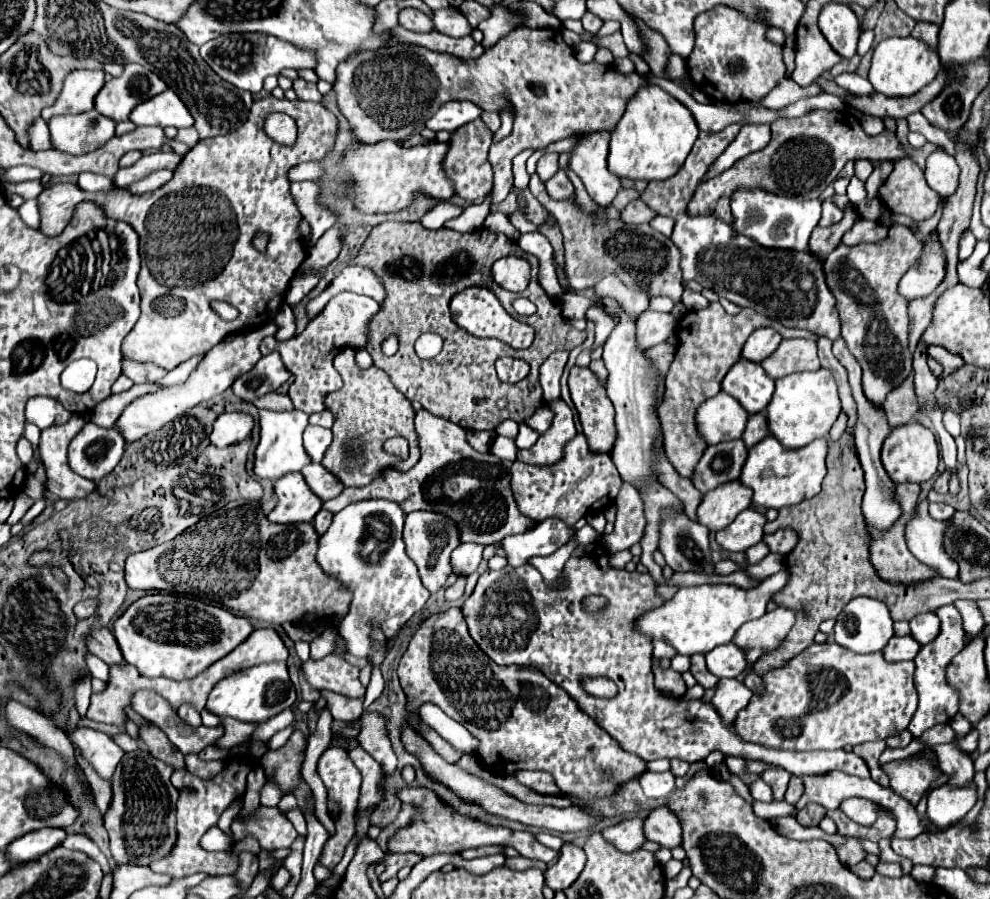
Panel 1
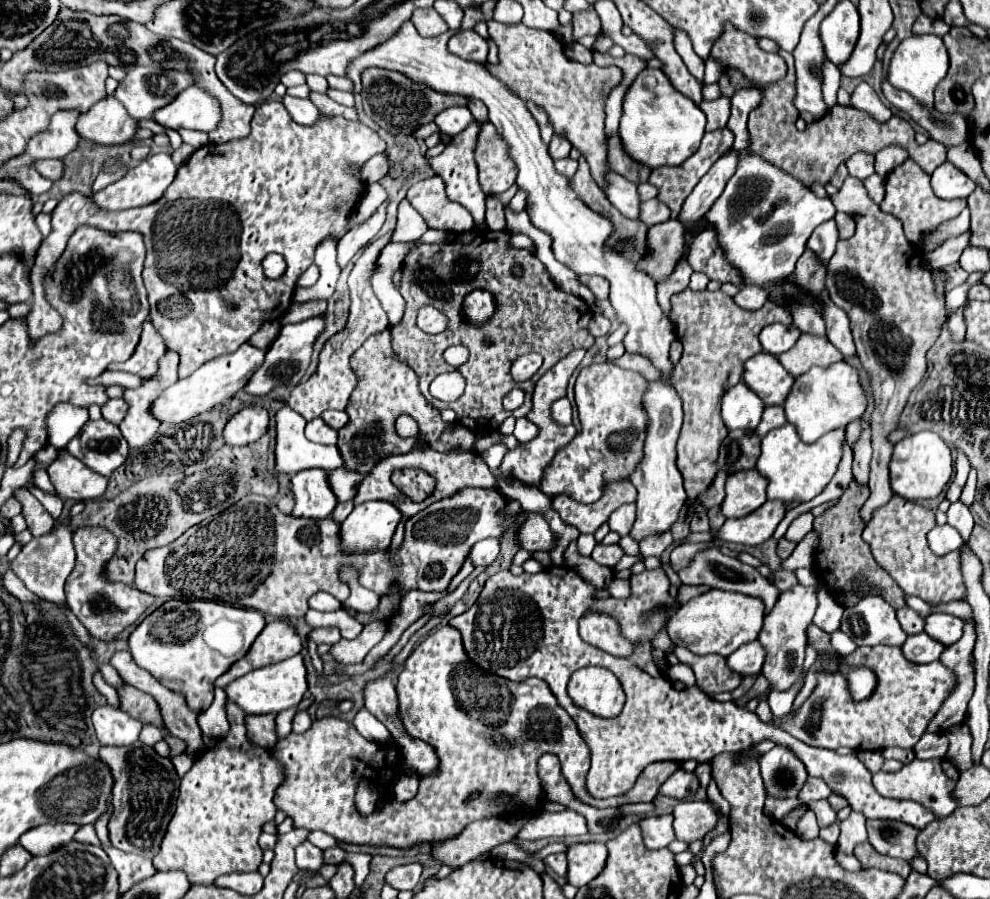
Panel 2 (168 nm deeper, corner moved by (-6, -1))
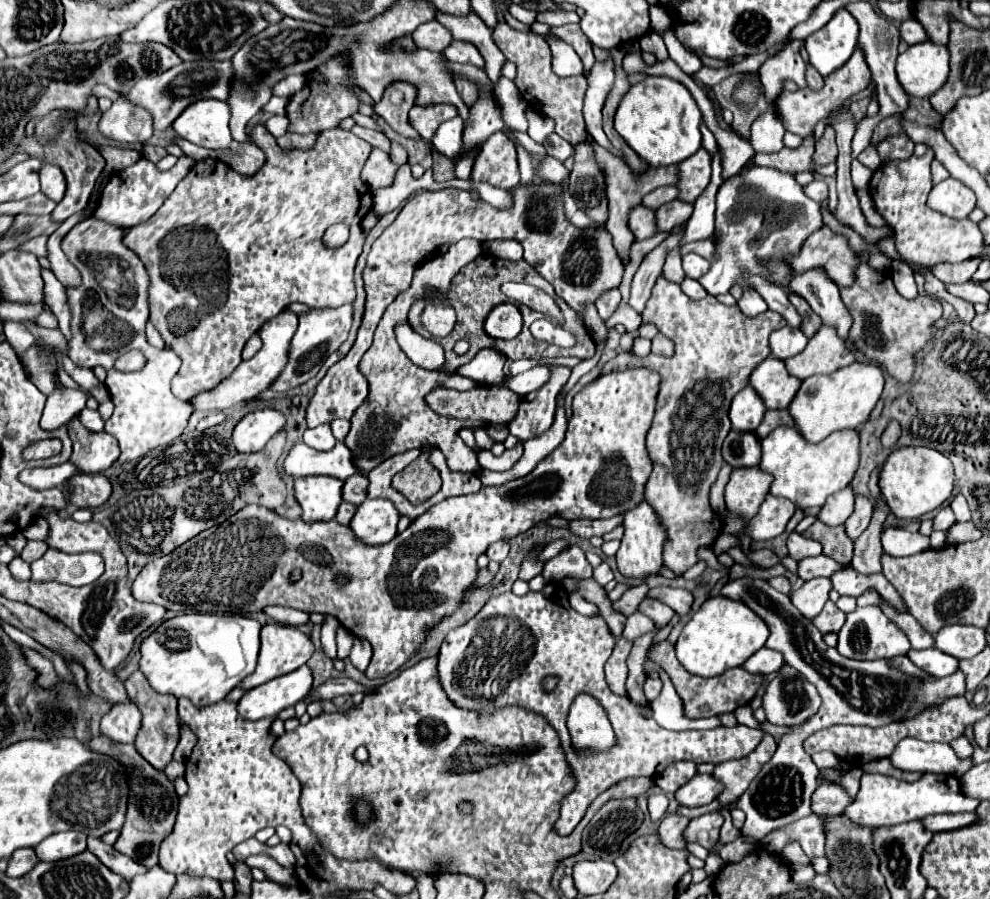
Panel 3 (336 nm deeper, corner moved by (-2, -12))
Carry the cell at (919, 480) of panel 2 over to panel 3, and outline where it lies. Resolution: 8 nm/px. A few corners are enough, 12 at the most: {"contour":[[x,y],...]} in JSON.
{"contour":[[931,447],[891,451],[879,489],[915,519],[953,489],[951,461]]}

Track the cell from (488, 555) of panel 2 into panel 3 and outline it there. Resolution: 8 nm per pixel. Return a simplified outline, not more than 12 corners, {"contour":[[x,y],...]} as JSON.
{"contour":[[499,541],[485,551],[491,561],[501,561],[509,553],[509,541]]}

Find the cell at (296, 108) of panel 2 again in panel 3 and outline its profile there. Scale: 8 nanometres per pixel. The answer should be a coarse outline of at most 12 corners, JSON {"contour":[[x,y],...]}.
{"contour":[[273,115],[265,127],[275,137],[281,137],[289,129],[287,115]]}

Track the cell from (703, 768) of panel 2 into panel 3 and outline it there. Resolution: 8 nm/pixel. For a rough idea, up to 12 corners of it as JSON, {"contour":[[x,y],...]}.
{"contour":[[720,809],[724,817],[721,841],[731,843],[741,835],[735,829],[729,811]]}

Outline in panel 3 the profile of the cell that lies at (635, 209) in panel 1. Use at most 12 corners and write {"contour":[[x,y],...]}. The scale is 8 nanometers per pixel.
{"contour":[[671,201],[655,211],[657,231],[669,229],[687,221],[693,205]]}

